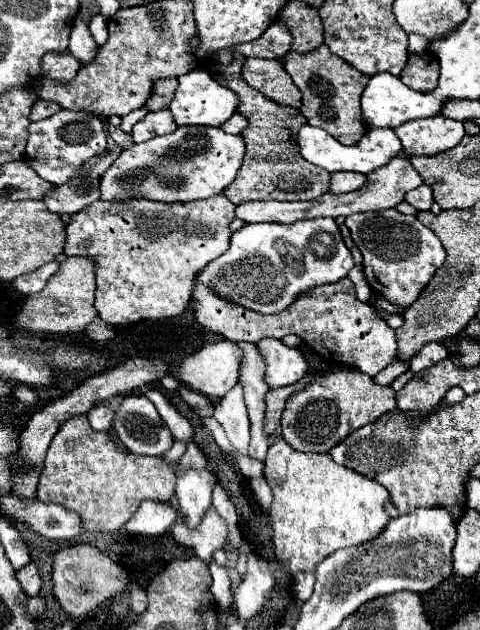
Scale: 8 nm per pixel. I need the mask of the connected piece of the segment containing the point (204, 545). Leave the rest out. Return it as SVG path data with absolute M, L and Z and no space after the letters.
M210 506L196 528L188 530L184 524L174 524L170 528L170 534L174 536L176 542L190 546L204 564L210 564L212 554L224 548L228 538L228 528L224 518L220 518L220 514Z

